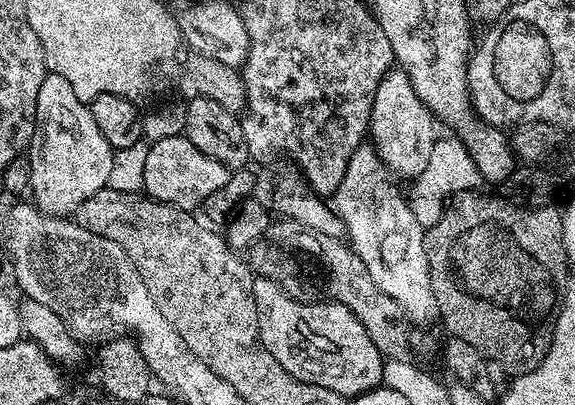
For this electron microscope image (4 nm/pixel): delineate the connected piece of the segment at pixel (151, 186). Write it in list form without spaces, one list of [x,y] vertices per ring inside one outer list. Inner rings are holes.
[[[181,134],[149,145],[148,159],[144,162],[144,192],[151,200],[194,210],[201,206],[208,194],[216,194],[216,190],[228,182],[230,174],[231,169],[216,162],[216,158],[208,158],[208,154],[196,150],[189,138]]]

